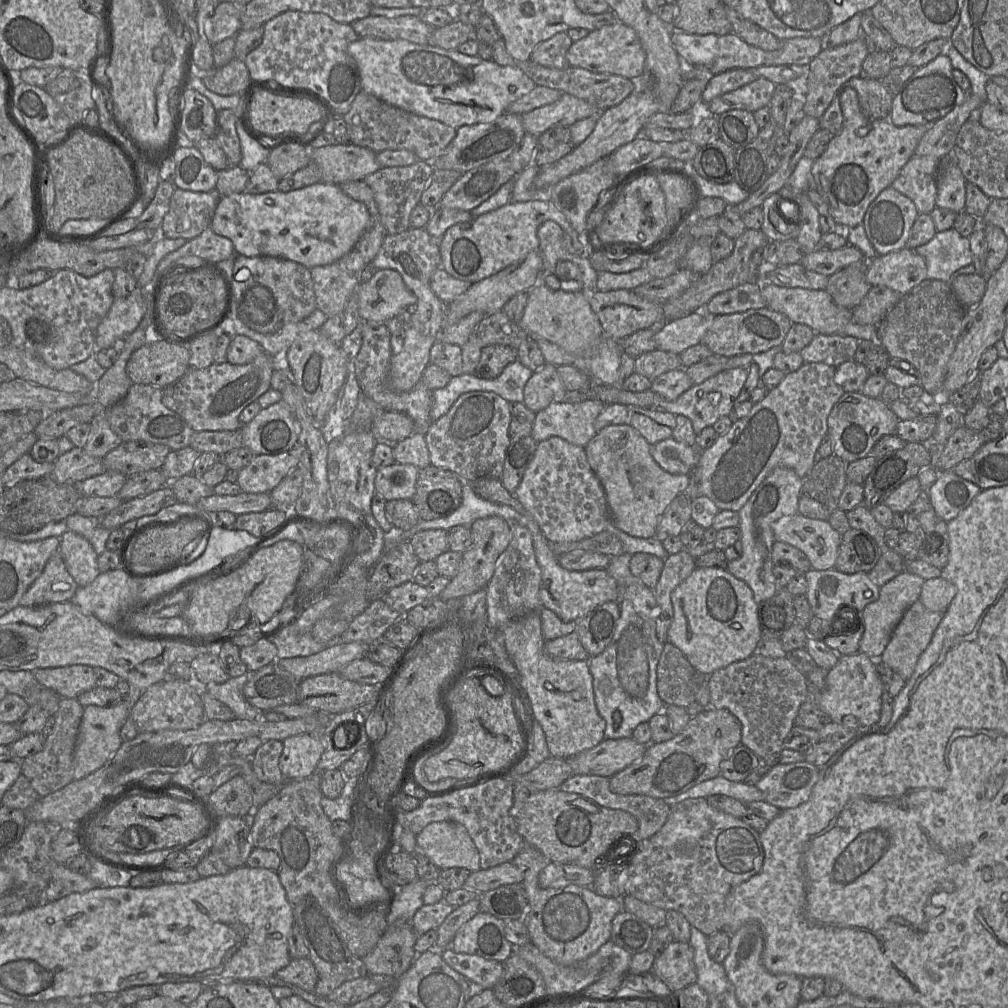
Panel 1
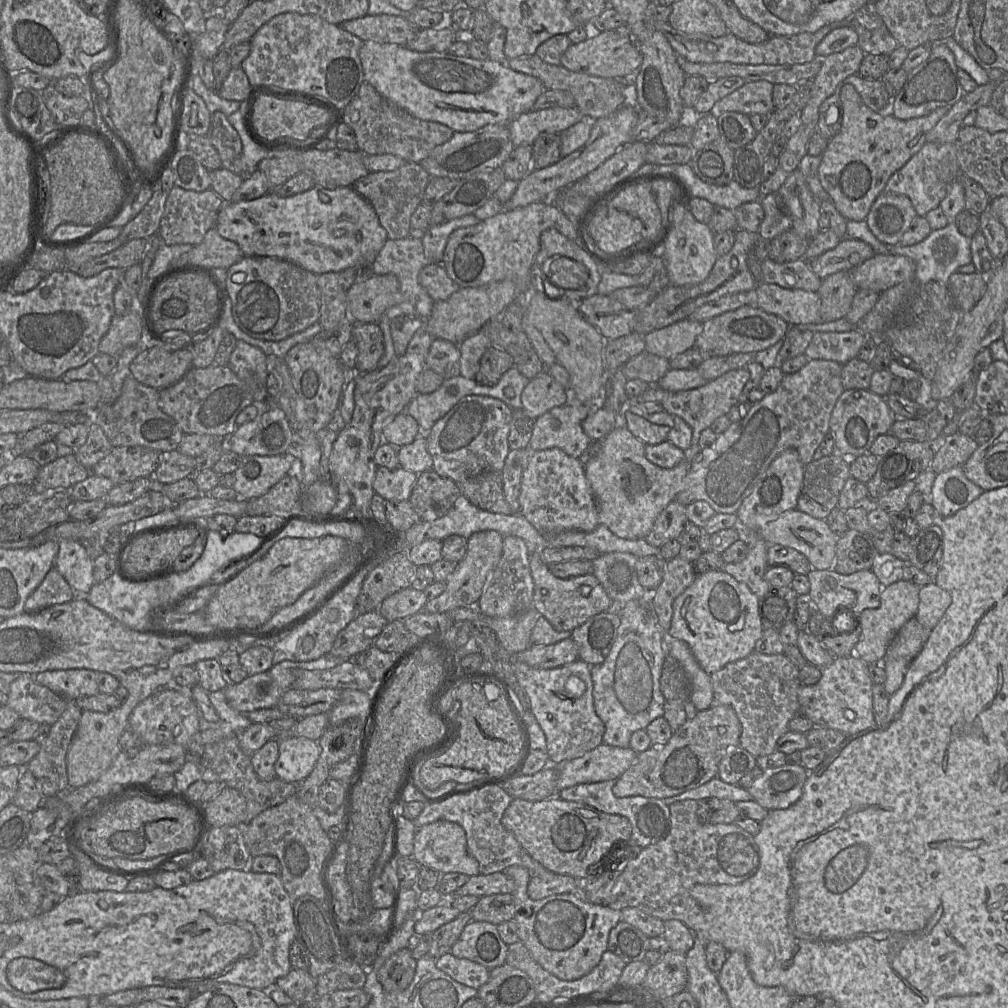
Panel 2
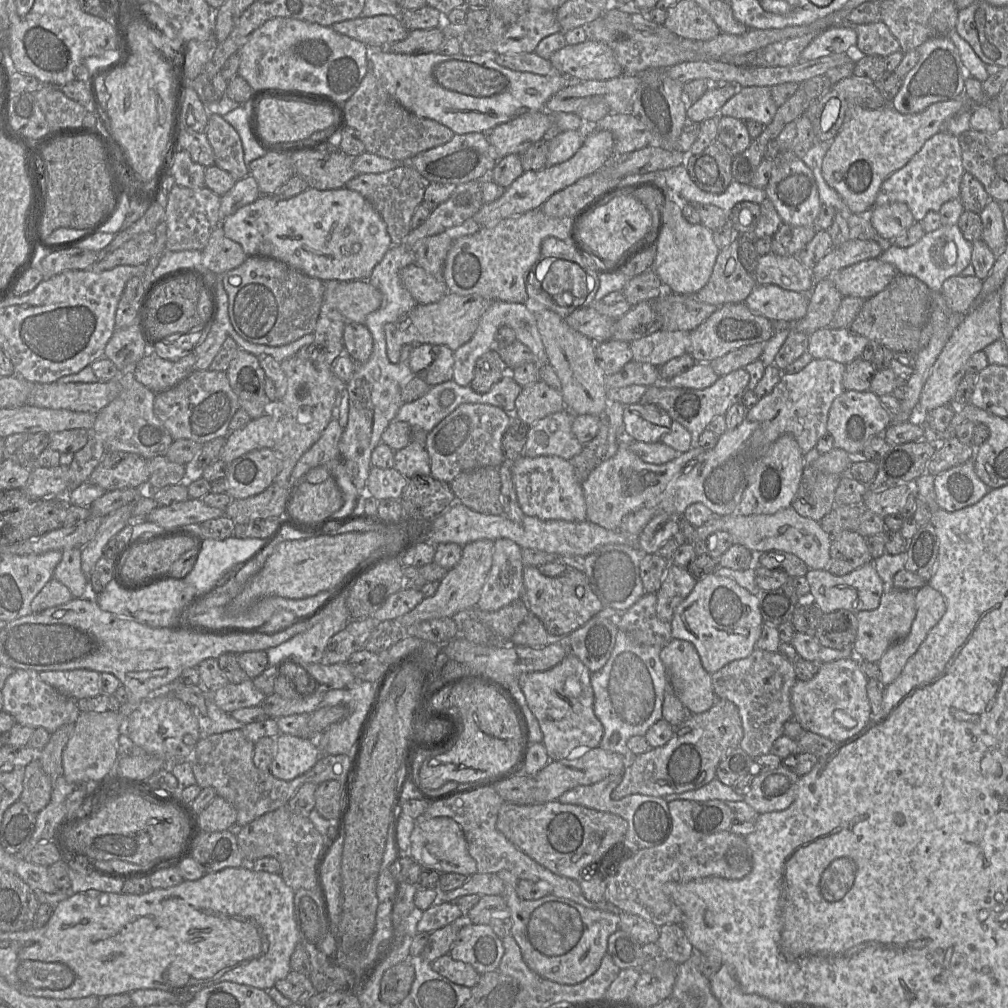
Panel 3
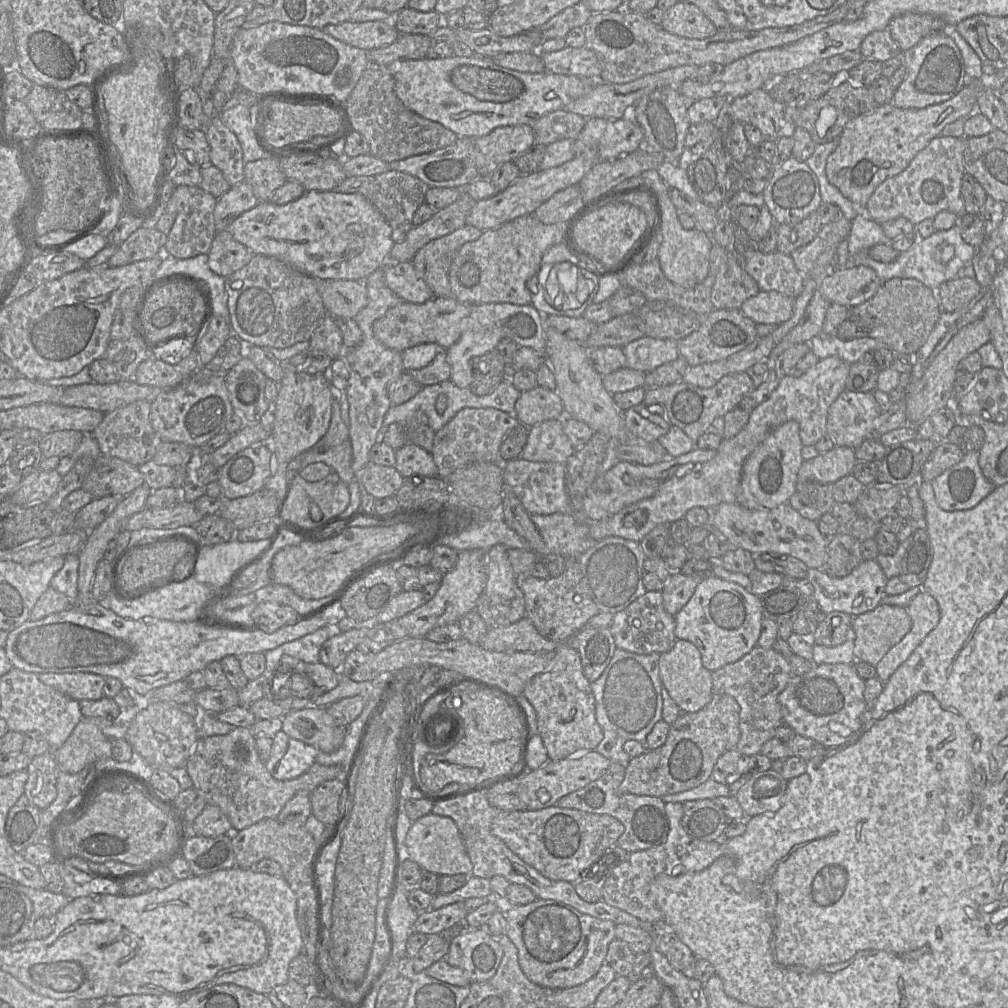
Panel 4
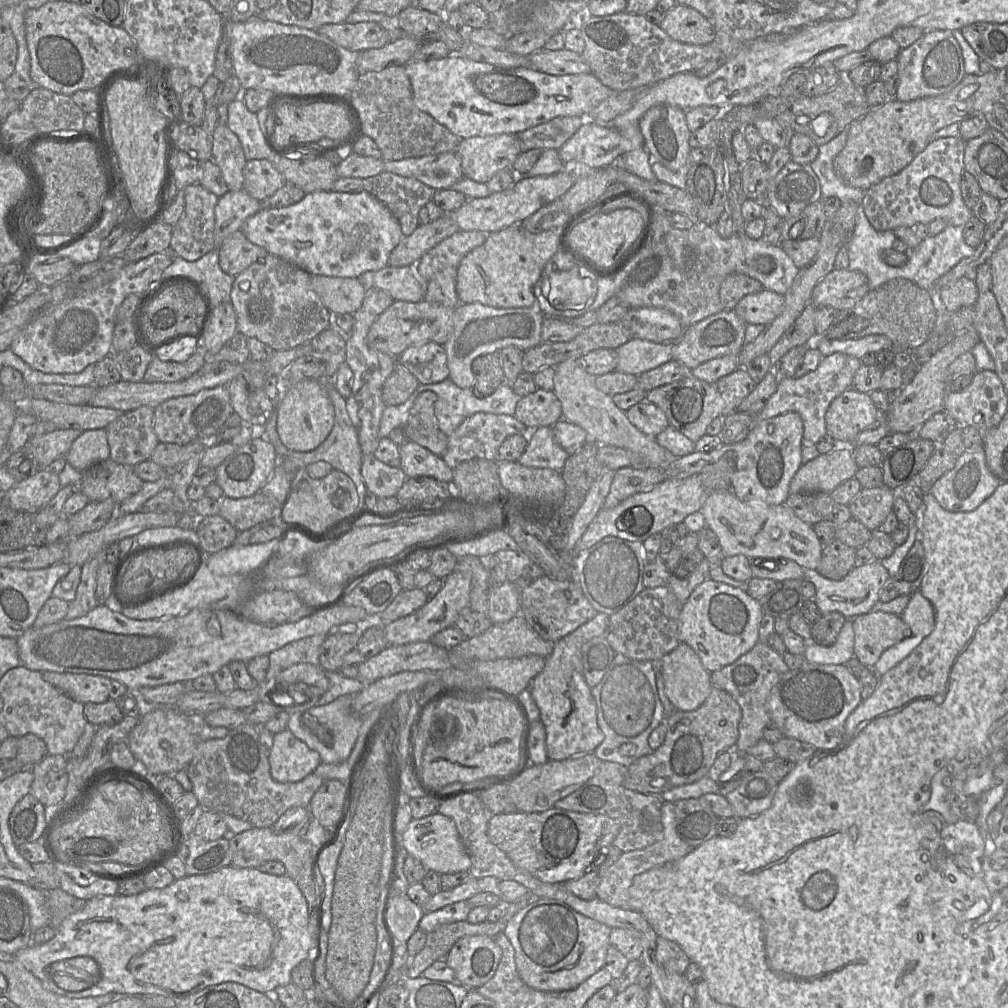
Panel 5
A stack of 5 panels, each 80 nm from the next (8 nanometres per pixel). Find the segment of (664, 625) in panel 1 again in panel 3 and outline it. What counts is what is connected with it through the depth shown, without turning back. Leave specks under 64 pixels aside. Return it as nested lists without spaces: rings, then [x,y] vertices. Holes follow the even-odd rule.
[[[669,564],[662,585],[656,592],[656,613],[662,621],[671,623],[675,609],[691,593],[697,581],[687,567]]]

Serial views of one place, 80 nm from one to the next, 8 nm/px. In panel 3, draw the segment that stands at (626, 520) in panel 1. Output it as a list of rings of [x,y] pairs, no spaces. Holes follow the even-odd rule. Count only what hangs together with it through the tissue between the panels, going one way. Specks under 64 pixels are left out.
[[[621,441],[616,453],[598,465],[582,484],[587,520],[611,531],[617,530],[622,519],[629,513],[655,507],[666,495],[670,495],[675,480],[705,451],[700,446],[690,448],[669,462],[650,464],[630,450],[629,441]]]

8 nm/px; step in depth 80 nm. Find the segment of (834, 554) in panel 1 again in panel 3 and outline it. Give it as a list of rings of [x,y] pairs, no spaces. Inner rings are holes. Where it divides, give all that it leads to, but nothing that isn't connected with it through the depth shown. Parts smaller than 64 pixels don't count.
[[[791,506],[783,508],[773,514],[742,515],[738,512],[723,516],[724,530],[733,538],[734,544],[740,544],[751,552],[763,553],[769,551],[785,551],[796,555],[812,570],[827,570],[830,561],[830,547],[832,539],[822,529],[819,521],[799,515]]]

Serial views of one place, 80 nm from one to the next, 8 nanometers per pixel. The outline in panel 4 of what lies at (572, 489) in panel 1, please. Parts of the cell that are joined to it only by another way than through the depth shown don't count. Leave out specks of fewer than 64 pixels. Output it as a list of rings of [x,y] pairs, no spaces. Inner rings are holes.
[[[516,458],[503,462],[503,480],[507,490],[515,494],[529,514],[572,514],[572,506],[566,492],[564,464]]]

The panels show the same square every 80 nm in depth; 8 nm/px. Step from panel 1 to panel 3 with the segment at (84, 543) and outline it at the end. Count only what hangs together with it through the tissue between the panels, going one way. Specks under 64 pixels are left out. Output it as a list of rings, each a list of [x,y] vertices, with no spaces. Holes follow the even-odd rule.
[[[80,548],[62,551],[62,559],[54,570],[53,578],[64,584],[73,598],[89,595],[89,580],[81,569]]]

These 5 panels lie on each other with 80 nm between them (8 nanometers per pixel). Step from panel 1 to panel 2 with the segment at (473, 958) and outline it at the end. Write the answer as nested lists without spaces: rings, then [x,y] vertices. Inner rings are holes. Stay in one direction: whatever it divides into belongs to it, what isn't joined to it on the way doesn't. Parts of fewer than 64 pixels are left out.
[[[448,952],[436,959],[436,966],[455,981],[479,989],[489,979],[490,970],[469,959],[457,958]]]

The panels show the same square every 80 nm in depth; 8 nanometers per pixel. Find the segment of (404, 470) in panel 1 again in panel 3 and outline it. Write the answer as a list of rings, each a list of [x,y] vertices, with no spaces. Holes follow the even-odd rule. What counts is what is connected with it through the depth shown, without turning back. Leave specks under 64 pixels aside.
[[[372,466],[366,481],[366,494],[377,500],[400,499],[408,479],[395,468],[382,469]]]

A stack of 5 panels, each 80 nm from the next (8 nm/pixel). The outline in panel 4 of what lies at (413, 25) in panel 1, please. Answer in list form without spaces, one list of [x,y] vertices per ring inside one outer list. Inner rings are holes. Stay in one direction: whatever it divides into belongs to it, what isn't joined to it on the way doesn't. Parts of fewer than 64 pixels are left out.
[[[392,20],[345,21],[327,25],[322,30],[350,46],[367,52],[392,44],[400,35]]]

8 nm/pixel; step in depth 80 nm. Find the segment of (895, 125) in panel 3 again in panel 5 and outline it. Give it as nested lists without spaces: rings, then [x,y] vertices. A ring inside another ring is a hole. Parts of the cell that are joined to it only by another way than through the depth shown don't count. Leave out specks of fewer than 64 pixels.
[[[993,68],[985,74],[965,74],[952,90],[938,96],[907,102],[892,98],[880,107],[872,107],[847,127],[846,145],[833,161],[835,173],[847,185],[868,190],[882,179],[903,170],[924,150],[938,130],[982,115],[995,102],[1002,102],[1005,84],[1006,70]]]

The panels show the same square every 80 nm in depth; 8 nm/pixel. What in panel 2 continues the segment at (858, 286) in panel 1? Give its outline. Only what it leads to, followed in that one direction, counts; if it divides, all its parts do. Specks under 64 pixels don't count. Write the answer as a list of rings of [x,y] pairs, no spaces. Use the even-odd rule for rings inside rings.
[[[840,271],[824,278],[817,291],[821,300],[822,322],[831,322],[845,317],[857,290],[849,271]]]

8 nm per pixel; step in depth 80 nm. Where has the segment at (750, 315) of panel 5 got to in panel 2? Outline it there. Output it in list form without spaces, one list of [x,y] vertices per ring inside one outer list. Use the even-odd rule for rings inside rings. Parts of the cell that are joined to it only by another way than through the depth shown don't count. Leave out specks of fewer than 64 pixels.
[[[759,282],[757,307],[785,320],[790,326],[822,323],[821,300],[817,292],[786,289],[777,284]]]

